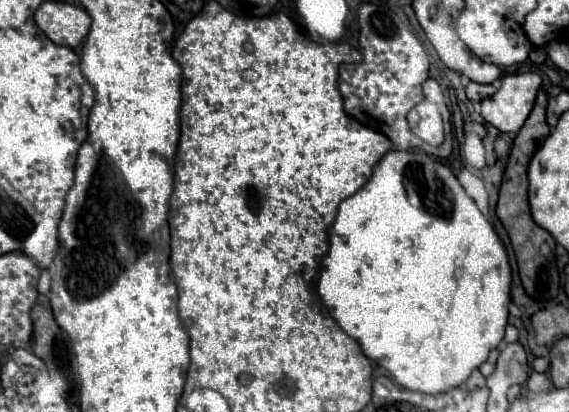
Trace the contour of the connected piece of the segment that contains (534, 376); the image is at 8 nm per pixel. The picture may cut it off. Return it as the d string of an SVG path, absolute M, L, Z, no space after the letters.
M532 372L532 374L528 376L526 388L528 388L530 392L544 392L544 390L552 388L552 384L550 384L550 380L548 380L548 376L546 376L546 374L538 374L538 372Z

